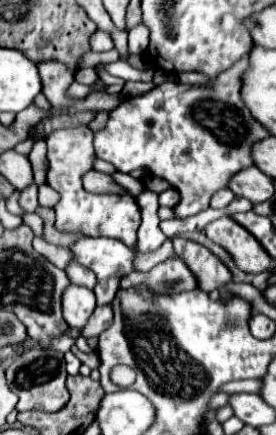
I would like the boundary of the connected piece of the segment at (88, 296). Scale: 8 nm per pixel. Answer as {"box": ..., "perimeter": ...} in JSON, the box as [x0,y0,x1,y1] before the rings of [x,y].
{"box":[63,284,97,330],"perimeter":[[[69,284],[65,288],[63,318],[71,328],[81,330],[81,326],[85,326],[85,322],[89,322],[95,308],[97,308],[97,302],[95,302],[93,290],[89,290],[85,286],[75,286],[75,284]]]}

